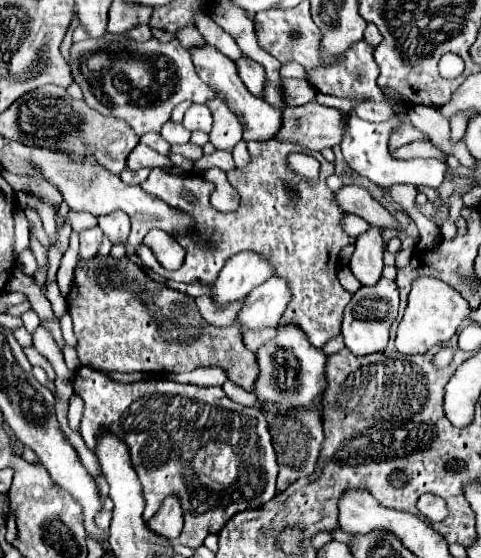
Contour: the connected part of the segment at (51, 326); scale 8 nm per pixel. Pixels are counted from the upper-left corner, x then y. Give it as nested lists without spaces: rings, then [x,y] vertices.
[[[51,317],[51,319],[41,321],[41,327],[45,327],[45,329],[55,337],[59,349],[63,349],[63,337],[61,337],[61,329],[59,329],[59,321],[57,321],[57,317]]]

